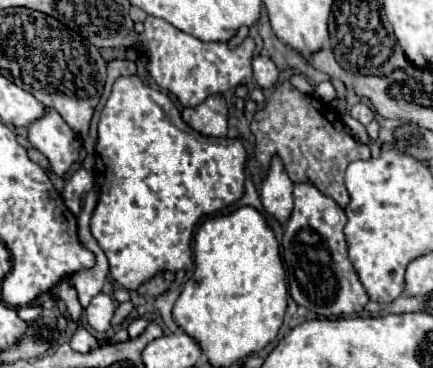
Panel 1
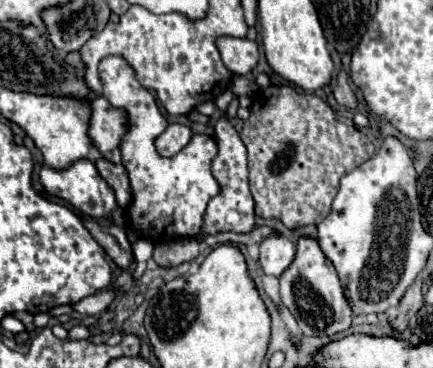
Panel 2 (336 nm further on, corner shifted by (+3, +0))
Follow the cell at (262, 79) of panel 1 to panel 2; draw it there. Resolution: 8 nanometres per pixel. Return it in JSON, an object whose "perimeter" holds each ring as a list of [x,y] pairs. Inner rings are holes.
{"perimeter":[[[220,37],[216,41],[218,51],[222,55],[224,65],[234,73],[234,75],[248,75],[256,69],[260,51],[256,41],[250,39],[236,39],[236,37]]]}

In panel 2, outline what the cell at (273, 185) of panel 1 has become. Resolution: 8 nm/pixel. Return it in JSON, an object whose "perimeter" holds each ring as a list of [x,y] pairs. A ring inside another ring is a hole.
{"perimeter":[[[280,231],[270,233],[262,243],[260,243],[260,265],[266,275],[278,277],[294,259],[294,243],[284,237]]]}

